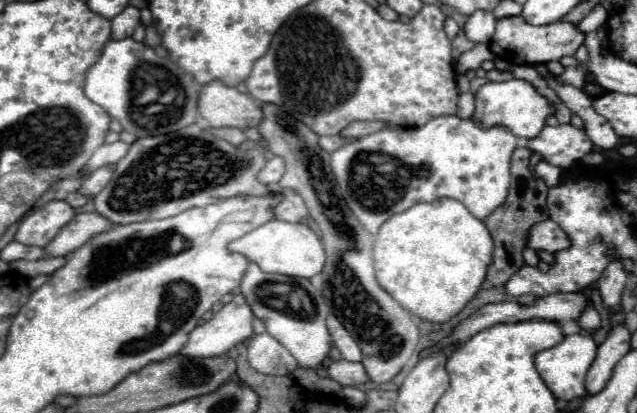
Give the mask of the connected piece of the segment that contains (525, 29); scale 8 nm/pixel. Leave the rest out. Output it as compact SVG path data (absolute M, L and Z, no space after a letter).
M522 16L512 18L500 18L496 24L496 32L490 40L490 50L510 62L510 64L546 64L550 60L560 60L564 56L574 56L576 50L584 44L586 34L578 28L578 24L560 20L546 26L534 26L528 24Z

